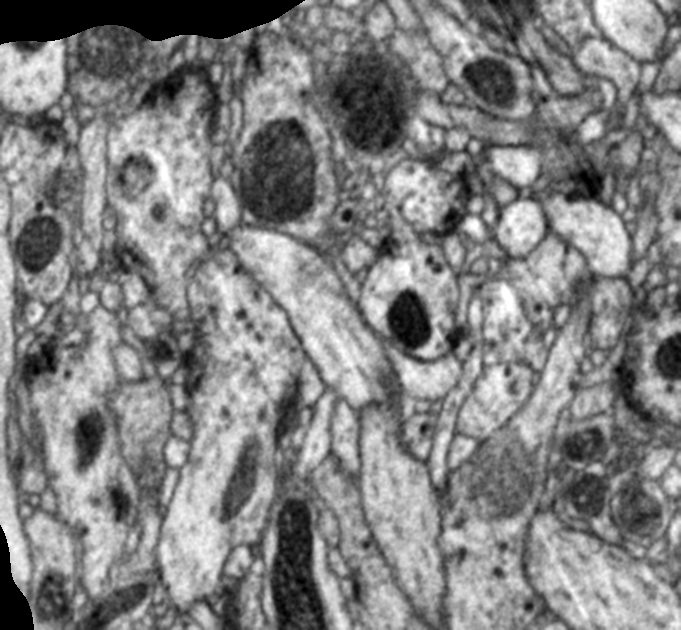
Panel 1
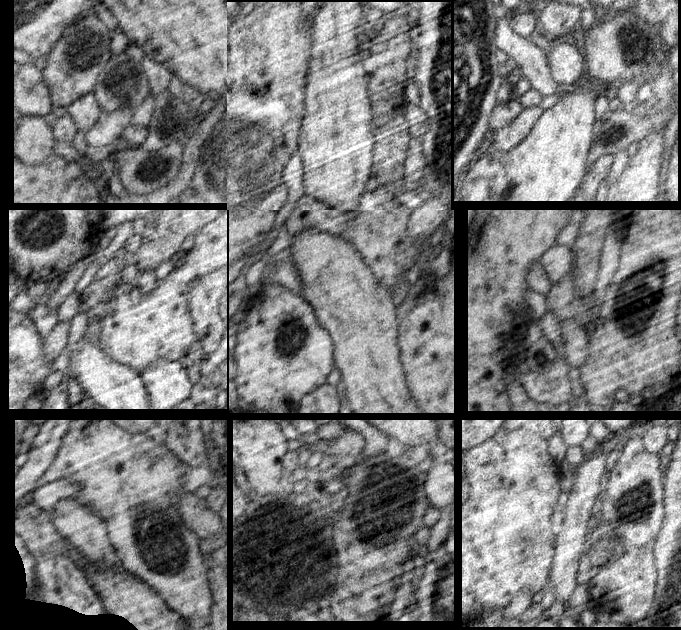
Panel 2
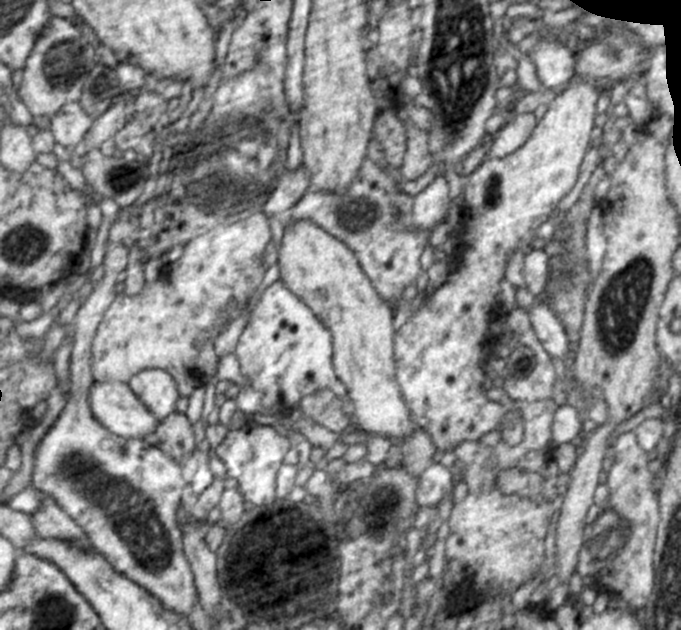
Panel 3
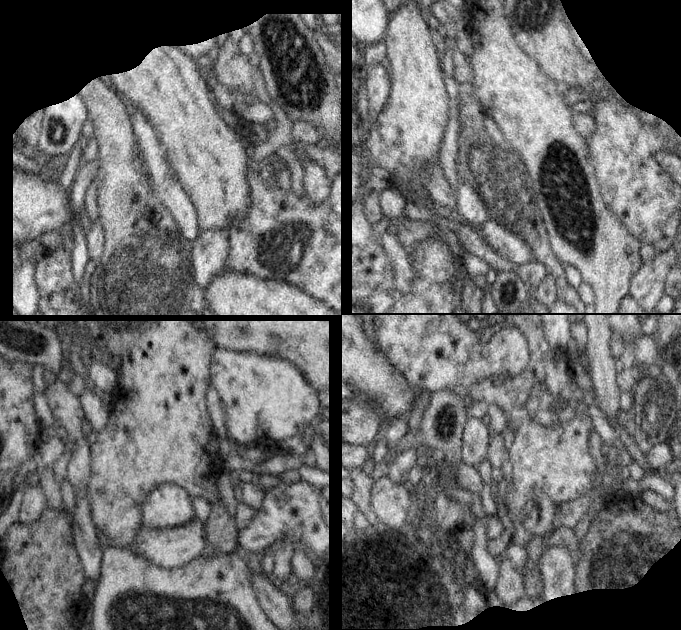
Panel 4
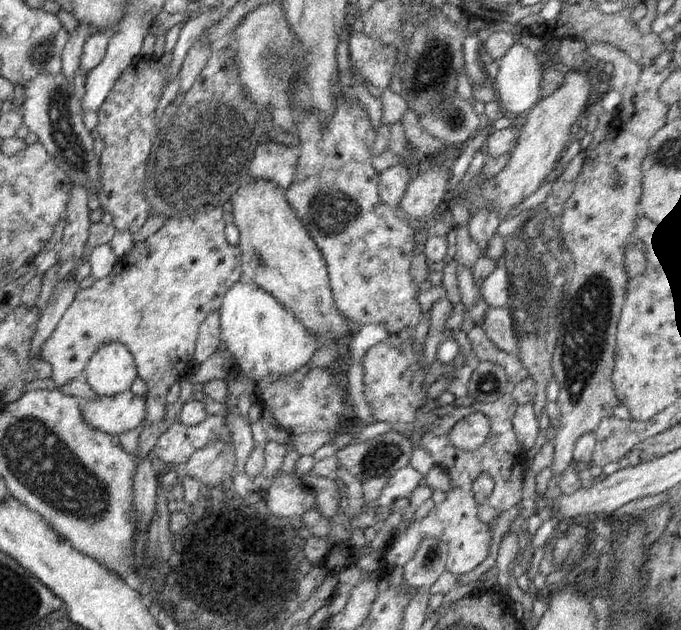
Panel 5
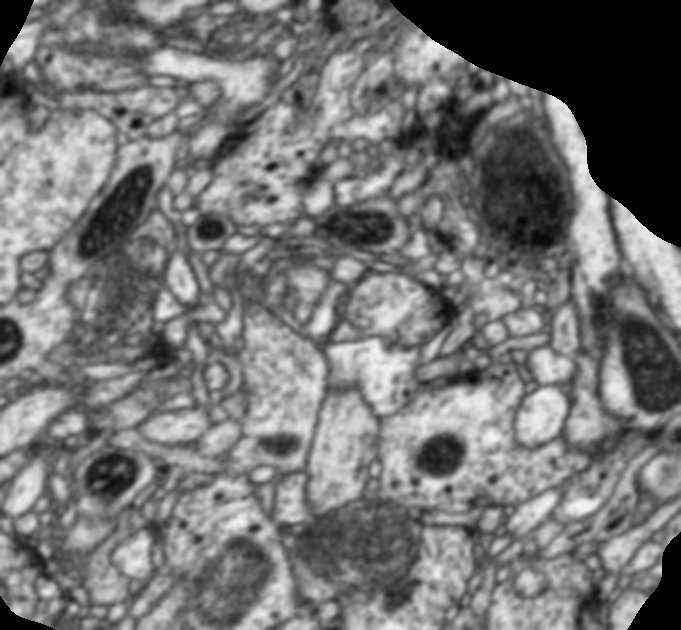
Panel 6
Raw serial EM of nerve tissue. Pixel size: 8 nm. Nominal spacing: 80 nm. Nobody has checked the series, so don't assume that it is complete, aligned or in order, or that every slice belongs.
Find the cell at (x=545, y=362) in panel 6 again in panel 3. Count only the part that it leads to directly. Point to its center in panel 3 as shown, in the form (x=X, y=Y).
(x=113, y=404)

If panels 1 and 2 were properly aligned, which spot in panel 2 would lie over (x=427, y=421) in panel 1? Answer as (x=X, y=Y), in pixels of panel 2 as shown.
(x=298, y=232)

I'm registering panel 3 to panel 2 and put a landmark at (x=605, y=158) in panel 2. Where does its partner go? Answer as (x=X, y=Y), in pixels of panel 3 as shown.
(x=605, y=162)

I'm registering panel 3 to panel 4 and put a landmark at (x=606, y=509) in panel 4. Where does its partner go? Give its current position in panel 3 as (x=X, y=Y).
(x=513, y=598)

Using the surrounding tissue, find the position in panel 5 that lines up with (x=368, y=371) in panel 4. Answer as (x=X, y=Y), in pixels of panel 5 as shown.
(x=338, y=381)

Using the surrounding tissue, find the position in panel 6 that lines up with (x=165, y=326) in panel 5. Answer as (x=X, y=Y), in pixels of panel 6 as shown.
(x=473, y=418)

